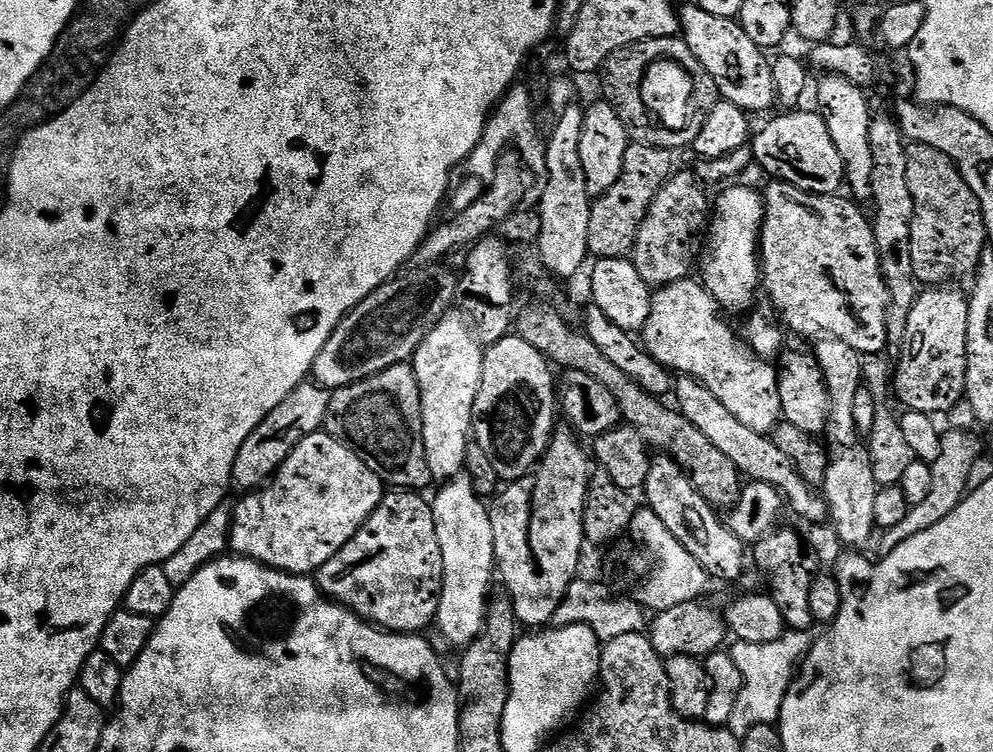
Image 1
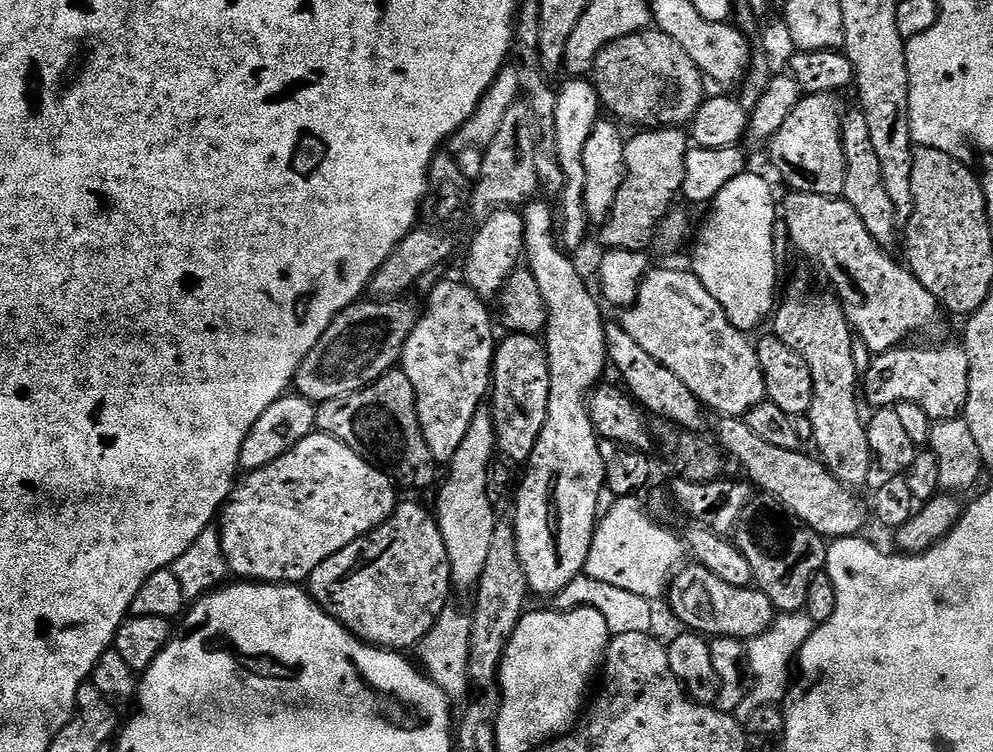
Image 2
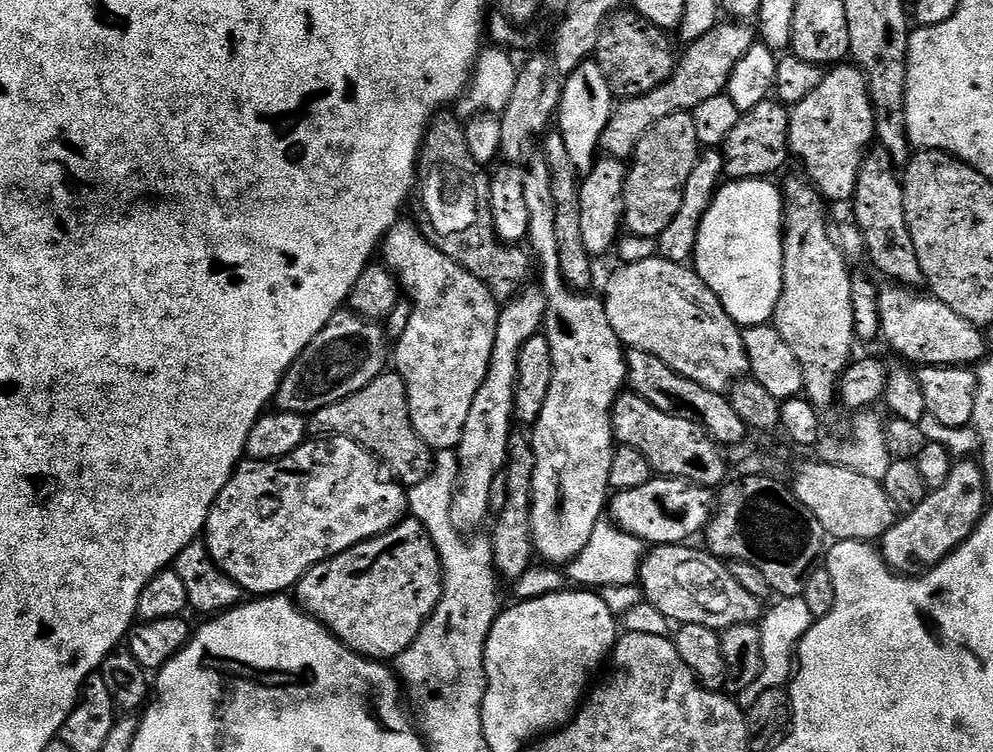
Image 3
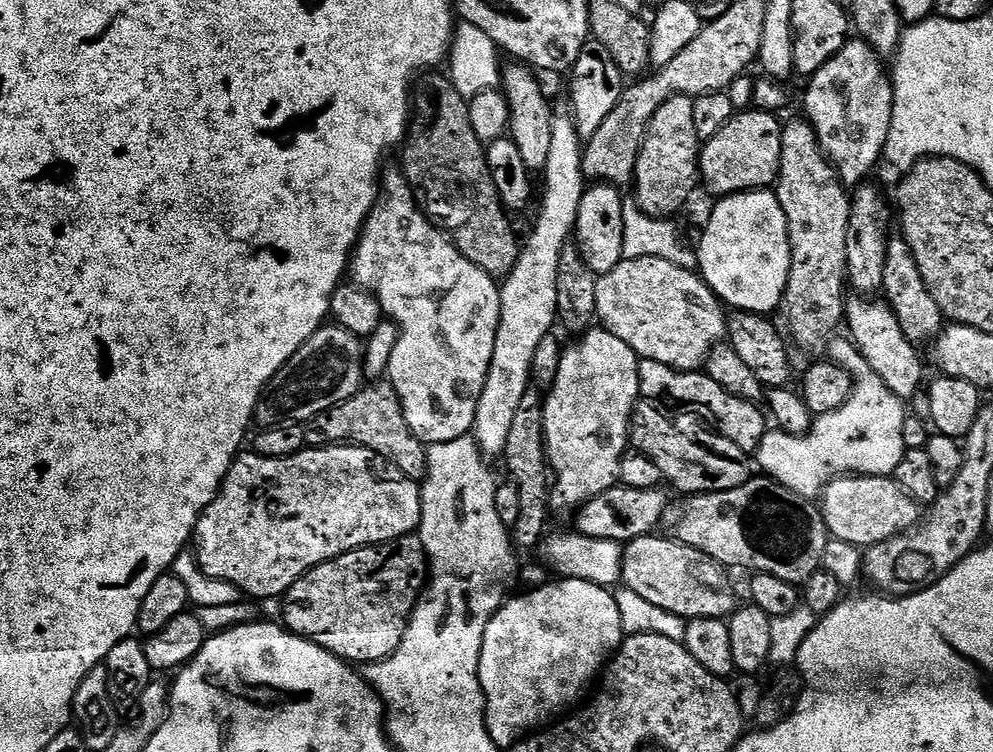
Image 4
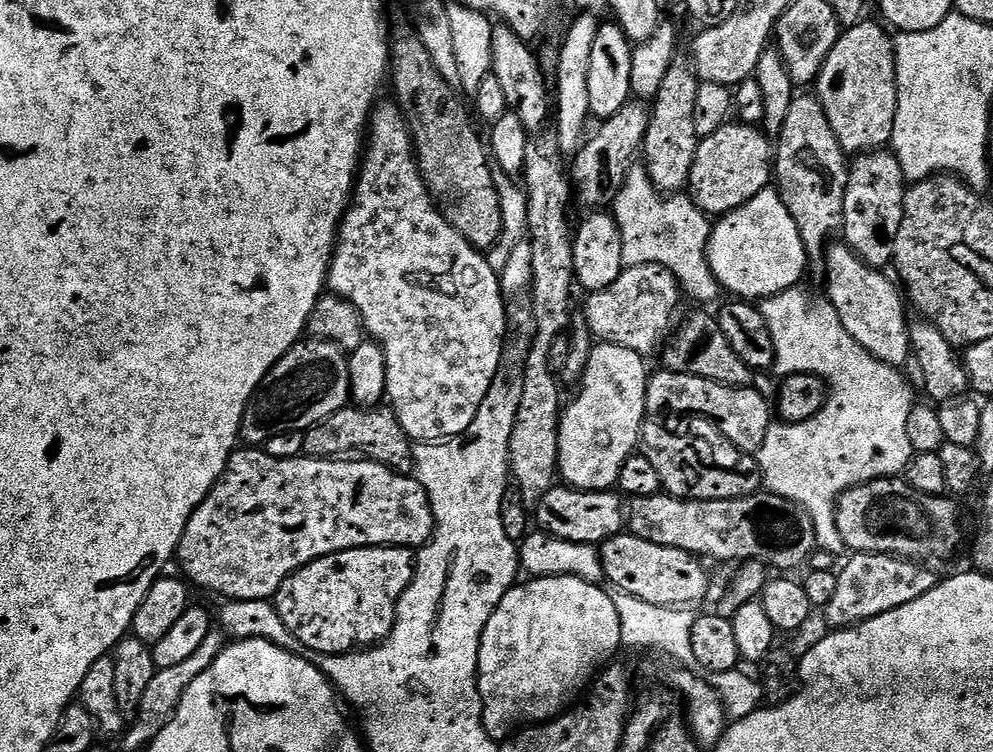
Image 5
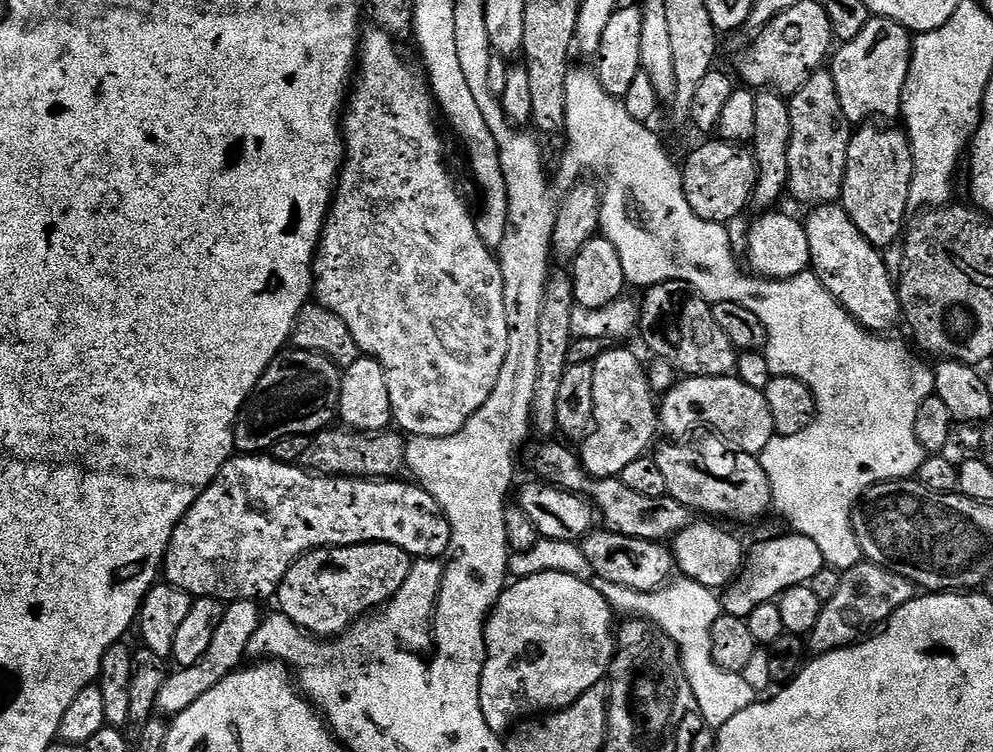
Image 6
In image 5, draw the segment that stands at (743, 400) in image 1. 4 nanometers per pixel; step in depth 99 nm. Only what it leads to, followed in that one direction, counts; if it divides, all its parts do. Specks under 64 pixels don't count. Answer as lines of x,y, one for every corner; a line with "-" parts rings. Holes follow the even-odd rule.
657,264
625,267
620,277
606,286
606,290
598,290
587,297
582,315
597,341
649,354
669,339
676,311
680,308
680,296
682,289
670,270

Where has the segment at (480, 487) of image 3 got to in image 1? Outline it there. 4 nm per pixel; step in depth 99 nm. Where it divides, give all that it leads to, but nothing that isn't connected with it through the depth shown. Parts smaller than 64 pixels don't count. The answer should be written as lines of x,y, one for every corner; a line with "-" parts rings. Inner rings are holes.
468,474
453,476
452,479
447,481
447,483
445,483
441,488
444,488
444,489
442,489
441,492
438,493
436,497
434,498
431,497
431,500
430,500
430,503
432,505
432,513
434,514
434,526
438,530
438,546
442,550
442,566
444,567
444,589
442,590
442,594
440,595
440,605
438,606
438,614
436,615
435,623
437,625
440,624
441,634
444,635
445,638
448,639
449,642
452,643
453,646
457,648
457,650
463,650
467,648
468,645
473,644
473,642
475,642
475,640
478,638
478,634
480,633
480,631
484,629
484,619
486,618
486,610
488,609
488,598
494,588
494,585
492,585
492,576
494,580
494,573
497,571
497,567
496,567
496,555
494,554
494,530
492,529
492,514
491,514
489,505
485,503
485,501
481,499
480,495
475,492
475,486
473,486
472,479

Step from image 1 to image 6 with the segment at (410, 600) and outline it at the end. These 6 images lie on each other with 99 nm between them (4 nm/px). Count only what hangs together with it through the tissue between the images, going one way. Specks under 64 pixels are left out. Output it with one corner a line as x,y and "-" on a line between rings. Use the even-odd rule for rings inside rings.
351,544
345,548
315,548
300,556
286,570
274,600
279,611
289,616
305,632
317,638
335,638
357,620
388,603
406,582
414,560
406,550
393,544

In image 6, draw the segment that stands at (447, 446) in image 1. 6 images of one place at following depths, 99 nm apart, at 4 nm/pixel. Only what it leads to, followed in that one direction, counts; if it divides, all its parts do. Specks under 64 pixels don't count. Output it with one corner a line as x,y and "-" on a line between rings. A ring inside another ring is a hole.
375,26
369,28
369,32
367,29
359,37
358,71
355,73
350,95
342,108
344,162
340,165
336,190
332,193
332,207
329,208
328,216
324,219
324,228
320,231
318,255
312,261
314,300
326,310
338,314
338,318
346,322
354,342
358,342
361,353
371,356
382,366
386,374
386,387
390,389
393,421
397,425
400,423
399,427
408,436
449,436
462,430
462,426
483,406
486,398
490,398
490,390
494,390
494,382
498,382
502,362
506,362
508,331
502,270
493,249
486,247
482,238
478,238
473,209
468,209
467,202
460,197
456,180
444,161
444,140
440,137
439,126
436,125
434,97
427,79
404,61
403,54
396,49
397,41
389,32

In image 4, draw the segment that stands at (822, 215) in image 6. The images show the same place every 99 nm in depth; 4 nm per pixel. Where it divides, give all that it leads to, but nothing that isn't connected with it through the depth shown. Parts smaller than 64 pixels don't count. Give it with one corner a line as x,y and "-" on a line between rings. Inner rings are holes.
856,294
845,303
844,315
849,332
847,335
862,354
862,358
866,358
870,370
874,370
874,374
878,374
878,378
886,382
886,386
898,399
908,402
924,384
924,364
916,353
919,352
917,345
911,344
906,334
902,334
902,326
898,326
898,318
892,309
879,299

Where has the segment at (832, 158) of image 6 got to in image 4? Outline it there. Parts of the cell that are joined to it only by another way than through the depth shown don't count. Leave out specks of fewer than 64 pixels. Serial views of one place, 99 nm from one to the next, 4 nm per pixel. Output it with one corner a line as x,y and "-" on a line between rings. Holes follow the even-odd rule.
799,119
783,125
780,177
774,185
786,216
790,246
789,280
784,290
782,311
788,323
787,335
793,341
796,339
806,351
816,352
837,335
836,327
839,324
841,327
846,320
846,234
852,201
849,189
820,149
812,125
807,119

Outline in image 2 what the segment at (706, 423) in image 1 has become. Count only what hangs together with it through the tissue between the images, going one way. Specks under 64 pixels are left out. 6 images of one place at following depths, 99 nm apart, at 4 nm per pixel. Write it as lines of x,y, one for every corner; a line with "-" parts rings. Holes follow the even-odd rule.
726,416
719,422
721,424
716,428
717,438
715,437
719,447
744,467
743,475
761,493
782,502
782,506
802,518
806,526
829,541
841,540
843,536
858,536
865,531
863,528
867,526
868,520
870,522
869,505
864,505
853,489
838,482
815,455
807,456
804,450
791,452
778,446
770,446
770,442
758,438
758,434
754,434
754,430
750,430
750,426
746,426
742,418

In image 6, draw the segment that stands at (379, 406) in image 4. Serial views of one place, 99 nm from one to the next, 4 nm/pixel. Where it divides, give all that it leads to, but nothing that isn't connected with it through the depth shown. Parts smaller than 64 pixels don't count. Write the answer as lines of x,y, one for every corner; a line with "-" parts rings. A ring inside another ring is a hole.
329,426
315,433
306,446
306,454
299,460
301,468
321,476
354,476
370,480
396,478
405,471
406,443
399,431
354,432
343,426

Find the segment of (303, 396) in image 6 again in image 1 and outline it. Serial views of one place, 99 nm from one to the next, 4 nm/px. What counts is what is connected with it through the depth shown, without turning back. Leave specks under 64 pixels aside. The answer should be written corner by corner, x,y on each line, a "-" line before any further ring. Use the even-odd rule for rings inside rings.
438,263
413,267
413,272
405,271
397,275
387,284
375,288
365,300
354,305
338,322
330,338
326,338
326,346
318,350
318,358
314,358
310,373
311,379
321,388
335,390
370,378
395,364
411,361
418,346
422,346
426,334
430,334
430,330
434,330
434,326
438,326
440,319
453,307
458,276
444,267
448,266

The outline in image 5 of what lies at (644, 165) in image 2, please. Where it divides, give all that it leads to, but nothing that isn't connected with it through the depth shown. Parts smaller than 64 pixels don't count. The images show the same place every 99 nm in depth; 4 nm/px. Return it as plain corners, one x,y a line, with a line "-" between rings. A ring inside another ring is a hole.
677,59
670,70
666,70
666,78
662,81
656,99
650,104
642,160
653,184
665,194
679,193
688,186
690,166
694,166
694,154
702,139
694,130
694,101
700,83
691,63
687,59

